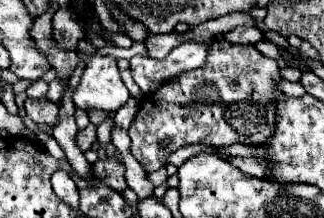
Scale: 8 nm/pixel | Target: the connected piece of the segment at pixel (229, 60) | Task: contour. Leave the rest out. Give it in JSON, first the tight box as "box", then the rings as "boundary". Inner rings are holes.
{"box":[130,41,282,173],"boundary":[[[214,41],[212,43],[212,57],[192,73],[184,73],[184,77],[176,77],[176,81],[168,81],[168,85],[162,85],[156,93],[144,95],[140,99],[140,111],[134,117],[130,125],[130,139],[132,139],[132,155],[140,161],[140,165],[152,173],[164,165],[164,157],[184,145],[190,143],[206,143],[214,147],[226,147],[232,143],[244,143],[244,145],[264,145],[274,135],[276,129],[276,99],[282,93],[278,87],[278,81],[282,81],[280,67],[274,59],[264,57],[254,45],[236,45],[228,41]],[[164,139],[170,139],[166,147],[160,143]]]}

